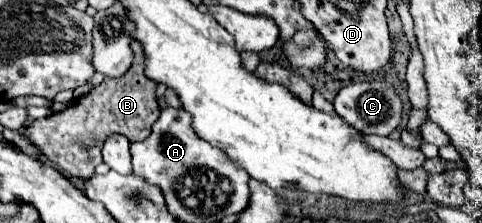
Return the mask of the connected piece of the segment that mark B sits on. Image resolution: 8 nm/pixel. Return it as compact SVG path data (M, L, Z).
M139 42L133 46L133 54L133 64L121 78L105 78L89 96L79 98L65 112L35 120L25 130L25 134L41 150L41 154L51 164L57 164L59 170L77 178L91 178L95 166L103 162L101 146L105 136L121 132L130 142L137 142L145 140L151 134L151 126L159 118L159 106L155 96L159 84L151 78L145 78L145 52L141 50Z

